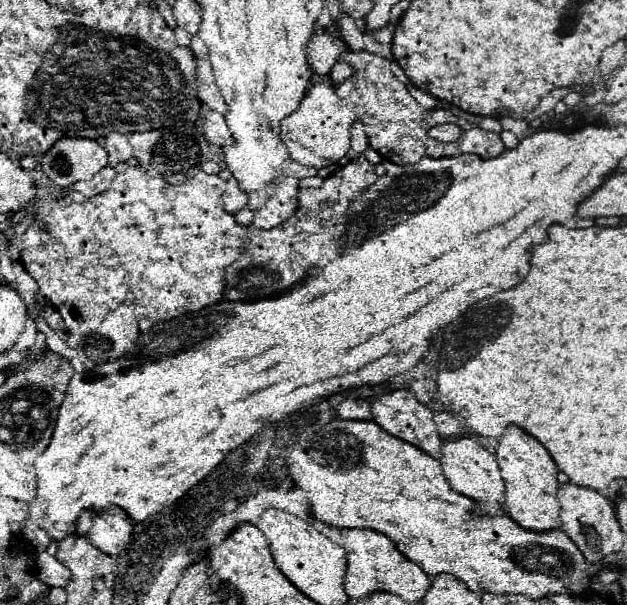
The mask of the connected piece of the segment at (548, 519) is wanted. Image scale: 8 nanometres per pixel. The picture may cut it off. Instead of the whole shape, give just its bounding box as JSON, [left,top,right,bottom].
[497,428,561,532]

